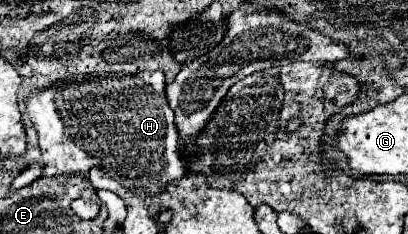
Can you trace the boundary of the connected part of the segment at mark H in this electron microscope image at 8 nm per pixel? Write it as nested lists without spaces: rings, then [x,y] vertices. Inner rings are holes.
[[[141,71],[133,75],[75,75],[51,85],[47,91],[29,95],[27,111],[37,131],[45,165],[55,167],[57,175],[85,175],[91,167],[101,167],[127,189],[135,189],[141,197],[157,195],[167,183],[183,179],[187,167],[179,155],[179,133],[173,123],[173,109],[169,107],[165,87],[163,71]]]

